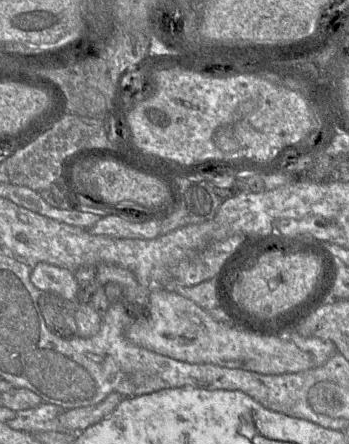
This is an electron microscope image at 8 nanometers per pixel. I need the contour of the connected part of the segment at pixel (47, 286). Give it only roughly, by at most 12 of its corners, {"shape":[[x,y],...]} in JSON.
{"shape":[[40,262],[30,281],[41,291],[78,300],[72,270]]}

